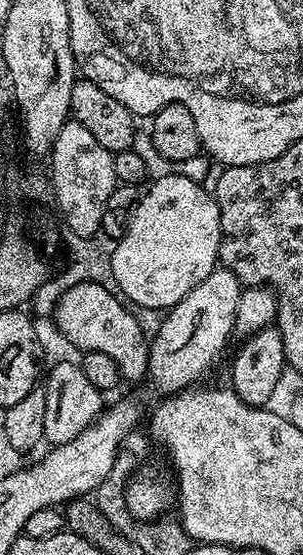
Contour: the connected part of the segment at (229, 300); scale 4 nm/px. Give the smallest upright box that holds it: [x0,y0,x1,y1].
[148,268,244,394]

